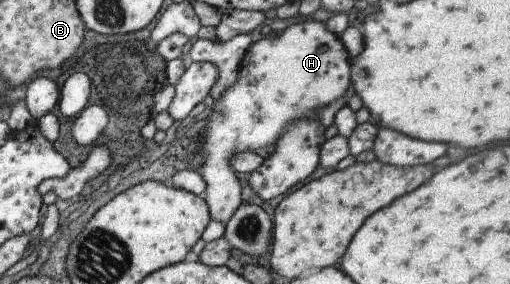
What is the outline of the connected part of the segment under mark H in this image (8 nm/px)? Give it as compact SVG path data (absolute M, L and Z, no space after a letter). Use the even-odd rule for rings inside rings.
M312 17L292 24L280 34L269 35L252 44L241 61L237 82L225 92L220 102L215 102L207 126L199 133L202 136L201 141L204 142L200 154L205 158L199 173L207 183L203 197L211 219L226 225L240 204L244 203L240 181L234 175L234 169L229 162L234 154L255 152L256 149L264 149L270 145L275 147L281 131L298 118L314 118L320 122L314 114L314 109L324 107L345 95L350 81L350 57L342 40L339 35L332 33L324 22L316 21Z

